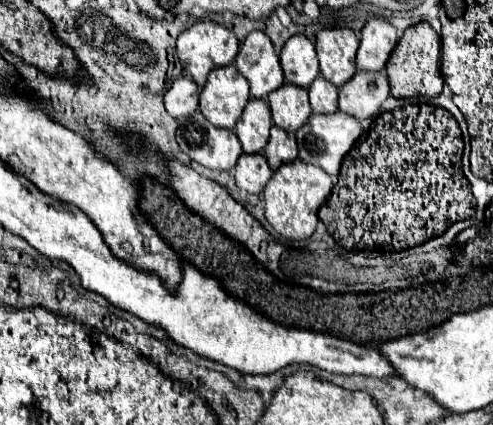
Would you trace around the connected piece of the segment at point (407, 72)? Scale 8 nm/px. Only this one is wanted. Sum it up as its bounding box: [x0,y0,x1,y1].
[388,22,444,98]

